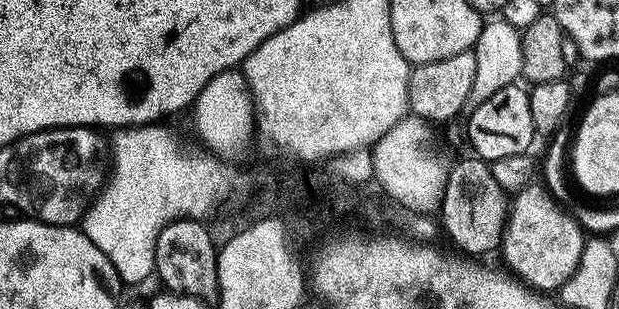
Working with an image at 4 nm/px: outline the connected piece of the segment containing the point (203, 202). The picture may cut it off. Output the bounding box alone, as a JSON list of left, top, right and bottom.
[80,124,222,283]

